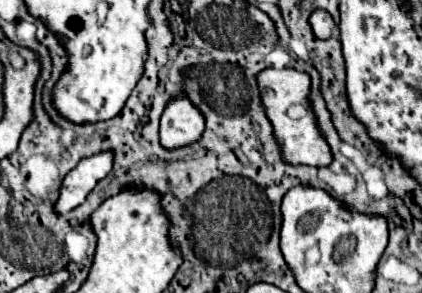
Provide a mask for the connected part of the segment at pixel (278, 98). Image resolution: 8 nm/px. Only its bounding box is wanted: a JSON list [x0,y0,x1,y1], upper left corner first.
[256,67,332,167]

